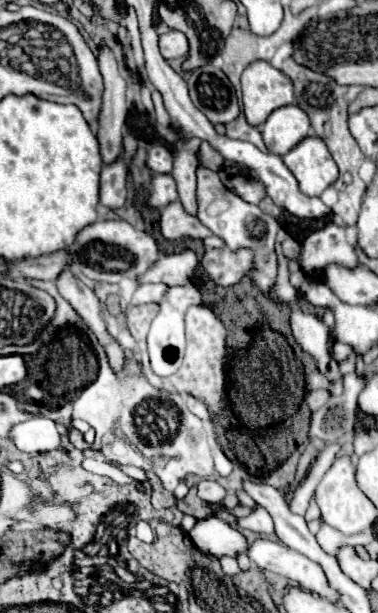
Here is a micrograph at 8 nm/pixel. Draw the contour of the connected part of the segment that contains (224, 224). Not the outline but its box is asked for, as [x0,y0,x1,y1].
[196,162,278,296]

